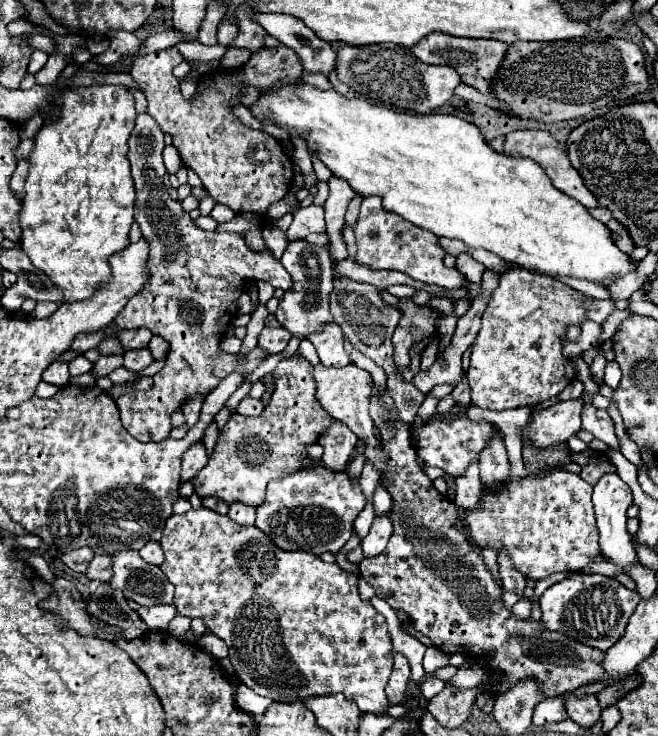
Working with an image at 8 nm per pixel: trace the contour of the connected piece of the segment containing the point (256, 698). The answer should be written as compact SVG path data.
M239 685L237 687L237 707L247 709L251 715L263 715L263 711L267 711L267 707L273 701L269 701L267 697L261 697L257 693L253 693L251 687L247 685Z

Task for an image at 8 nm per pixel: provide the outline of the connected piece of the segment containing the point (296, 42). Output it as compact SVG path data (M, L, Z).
M257 13L255 19L271 37L279 39L299 55L303 71L327 77L335 69L333 47L319 39L313 29L301 23L301 19L283 13Z

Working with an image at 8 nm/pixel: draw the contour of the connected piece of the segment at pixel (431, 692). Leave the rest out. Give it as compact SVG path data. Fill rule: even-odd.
M429 673L429 677L419 683L419 689L421 689L421 693L423 693L425 699L433 699L435 695L439 695L445 689L445 685L447 685L445 681L441 681L433 673Z

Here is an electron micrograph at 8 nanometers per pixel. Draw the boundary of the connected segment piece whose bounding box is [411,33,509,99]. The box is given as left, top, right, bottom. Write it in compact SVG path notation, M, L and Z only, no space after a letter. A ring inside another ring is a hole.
M433 33L433 35L427 35L425 39L421 39L421 43L417 43L411 51L427 65L449 65L449 67L453 67L465 85L471 85L479 93L495 99L493 83L495 83L495 75L497 75L499 67L503 65L507 49L509 49L509 45L501 43L501 41L497 43L497 41L487 41L487 39L457 39L451 35Z

